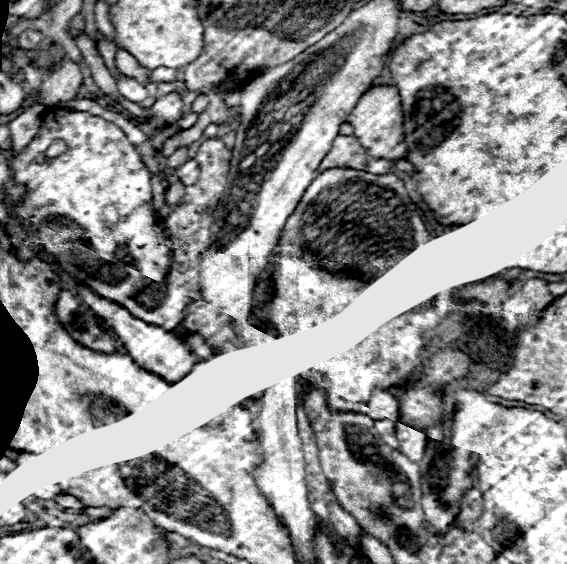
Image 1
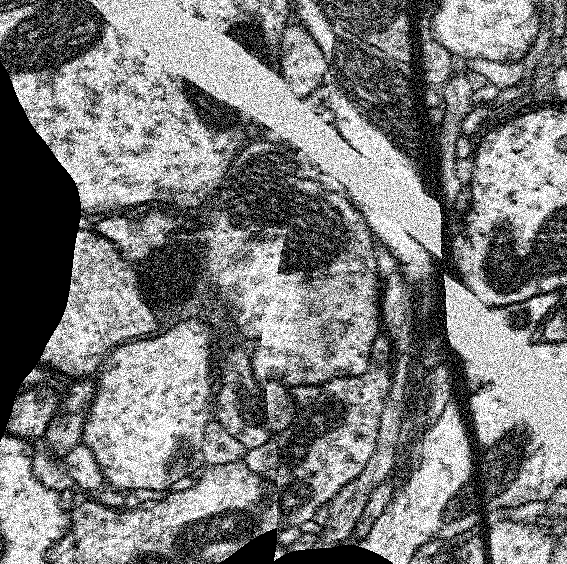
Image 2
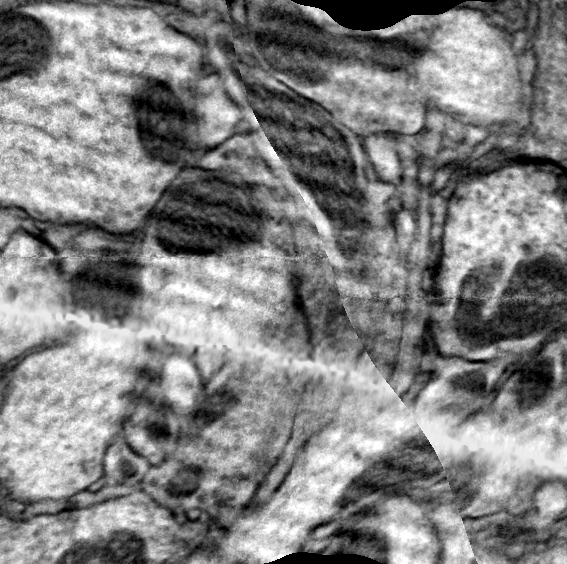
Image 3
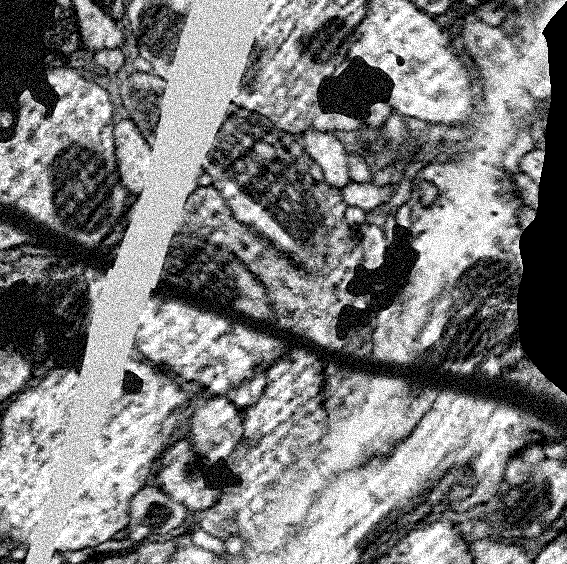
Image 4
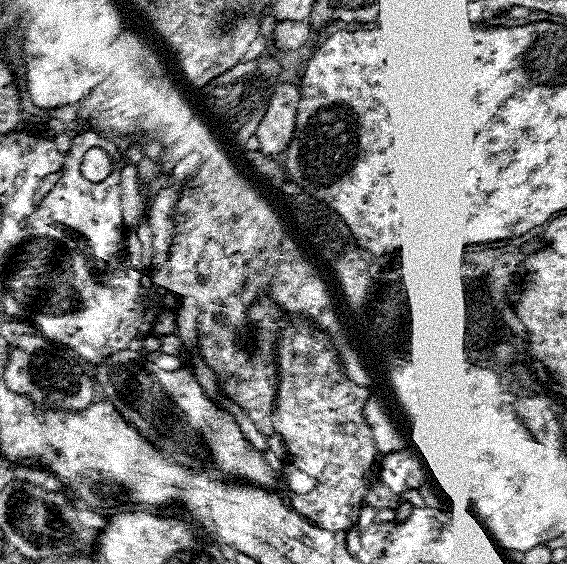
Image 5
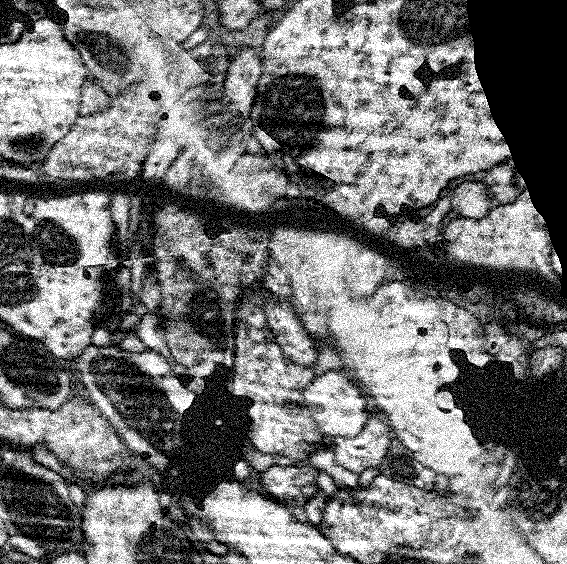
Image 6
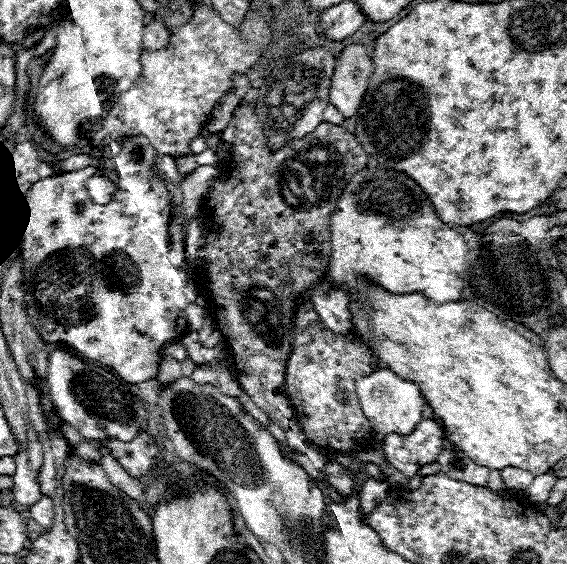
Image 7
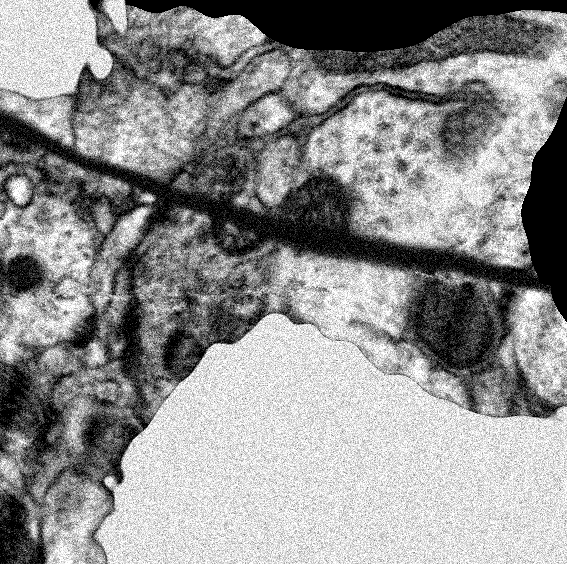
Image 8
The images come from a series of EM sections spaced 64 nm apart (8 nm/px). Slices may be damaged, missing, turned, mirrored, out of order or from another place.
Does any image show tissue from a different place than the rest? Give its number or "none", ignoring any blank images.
none

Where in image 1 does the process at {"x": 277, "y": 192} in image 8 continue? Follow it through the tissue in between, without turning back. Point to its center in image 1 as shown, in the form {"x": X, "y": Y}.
{"x": 378, "y": 121}

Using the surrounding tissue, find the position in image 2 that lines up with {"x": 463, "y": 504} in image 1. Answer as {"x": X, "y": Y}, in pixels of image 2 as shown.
{"x": 224, "y": 431}

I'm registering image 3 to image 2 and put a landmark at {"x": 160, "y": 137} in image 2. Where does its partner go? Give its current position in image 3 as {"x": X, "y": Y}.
{"x": 101, "y": 153}

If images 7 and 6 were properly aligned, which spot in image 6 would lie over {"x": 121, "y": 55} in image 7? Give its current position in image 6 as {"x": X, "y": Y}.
{"x": 57, "y": 105}

